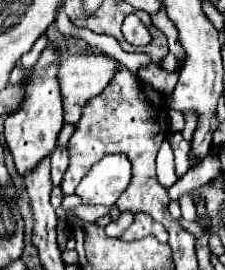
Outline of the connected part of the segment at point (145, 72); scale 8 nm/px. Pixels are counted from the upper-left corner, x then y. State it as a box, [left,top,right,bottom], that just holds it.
[137,64,177,94]

